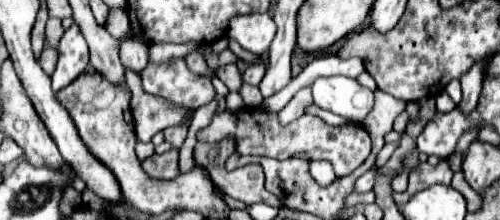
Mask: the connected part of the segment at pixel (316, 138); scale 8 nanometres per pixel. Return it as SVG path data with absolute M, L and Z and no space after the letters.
M243 108L239 112L217 112L215 120L199 132L199 140L219 142L225 136L237 136L237 152L251 156L267 156L275 160L287 160L293 156L307 156L307 160L333 160L333 156L343 156L343 176L351 174L361 166L371 154L371 138L363 124L343 124L329 126L317 116L303 116L297 122L281 126L277 114L261 112L257 108Z

